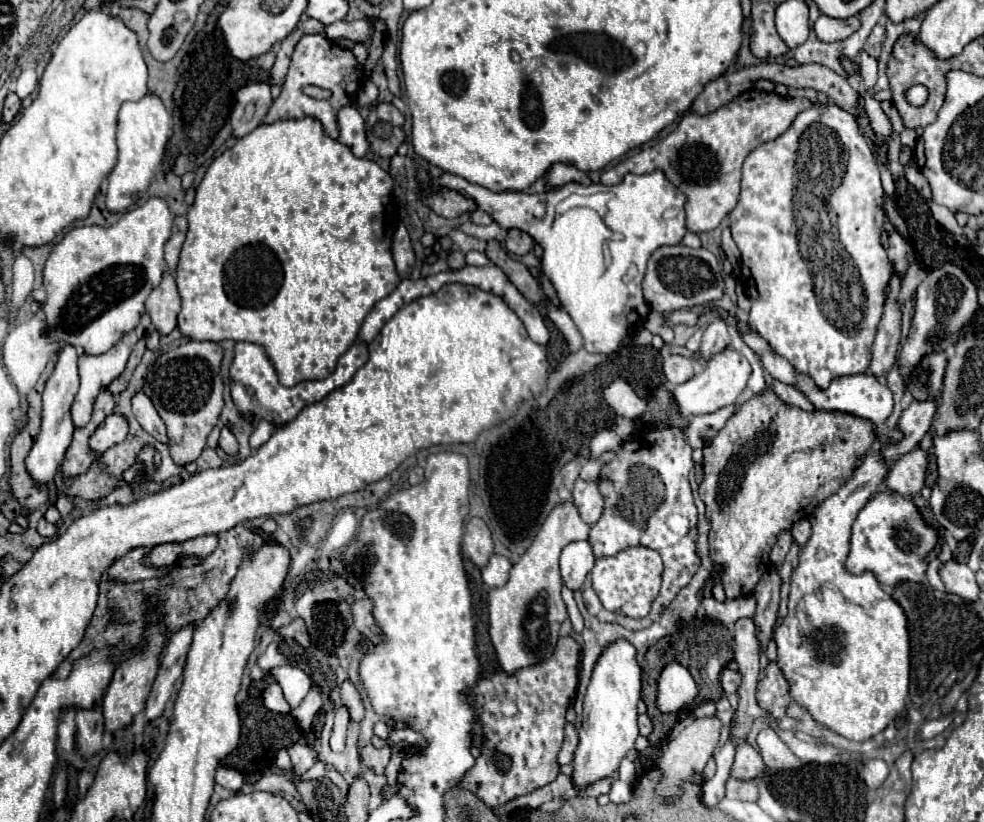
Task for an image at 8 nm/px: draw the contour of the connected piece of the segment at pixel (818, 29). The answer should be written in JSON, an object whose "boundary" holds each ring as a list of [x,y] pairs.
{"boundary":[[[819,16],[815,22],[815,34],[821,42],[837,42],[846,40],[860,27],[860,20],[857,16],[851,18],[829,18],[829,16]]]}

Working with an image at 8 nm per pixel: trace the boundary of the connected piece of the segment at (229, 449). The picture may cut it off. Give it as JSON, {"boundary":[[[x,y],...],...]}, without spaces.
{"boundary":[[[223,426],[223,428],[221,428],[219,446],[221,446],[229,456],[237,456],[237,452],[239,452],[239,444],[237,444],[237,440],[235,440],[233,432],[231,432],[227,426]]]}

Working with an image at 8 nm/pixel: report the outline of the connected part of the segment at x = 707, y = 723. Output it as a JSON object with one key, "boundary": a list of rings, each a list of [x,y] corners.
{"boundary":[[[705,716],[705,718],[697,718],[691,726],[687,726],[675,740],[671,740],[667,744],[665,754],[659,758],[659,768],[665,772],[665,776],[661,778],[661,782],[657,784],[657,792],[663,798],[677,798],[679,796],[679,782],[681,780],[691,780],[691,776],[695,772],[703,772],[707,760],[711,758],[717,742],[719,742],[719,734],[721,734],[723,722],[717,716]]]}

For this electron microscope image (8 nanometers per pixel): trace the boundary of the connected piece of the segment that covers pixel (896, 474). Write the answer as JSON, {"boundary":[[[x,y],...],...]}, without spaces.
{"boundary":[[[913,450],[903,454],[891,468],[885,480],[885,486],[891,492],[913,496],[921,492],[925,486],[925,470],[927,470],[927,454],[923,450]]]}

